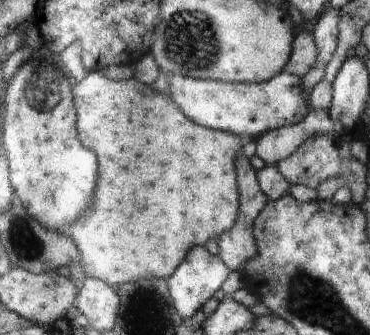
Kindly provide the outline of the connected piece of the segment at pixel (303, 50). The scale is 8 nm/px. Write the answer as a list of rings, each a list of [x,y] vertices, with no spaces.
[[[301,32],[294,37],[292,53],[283,71],[303,77],[314,67],[317,55],[313,35]]]

